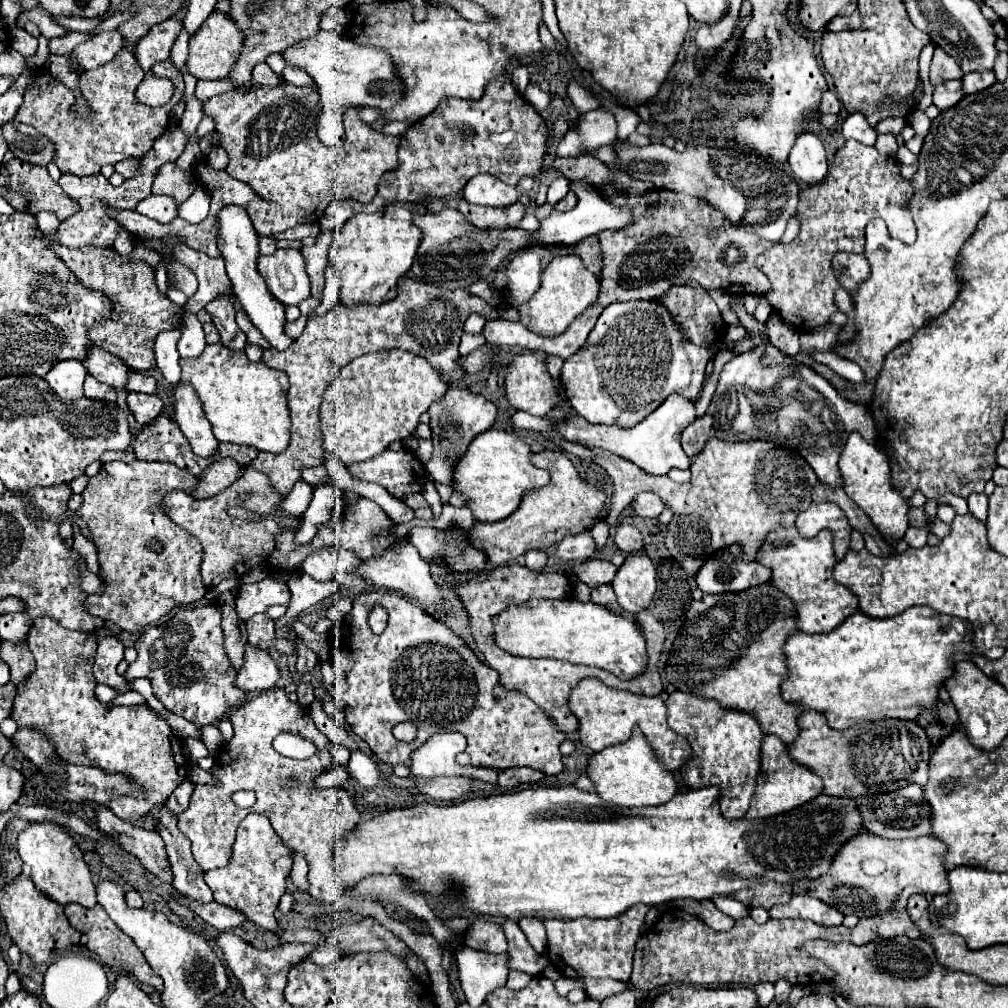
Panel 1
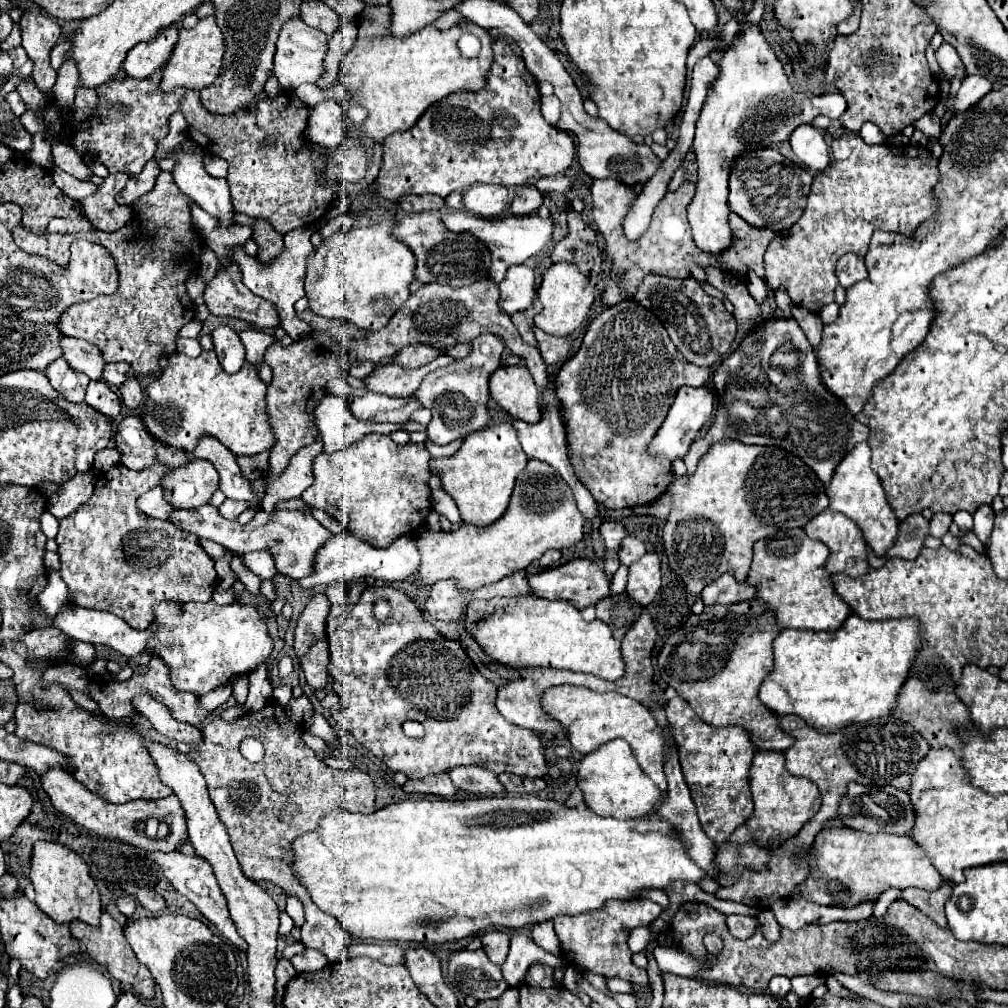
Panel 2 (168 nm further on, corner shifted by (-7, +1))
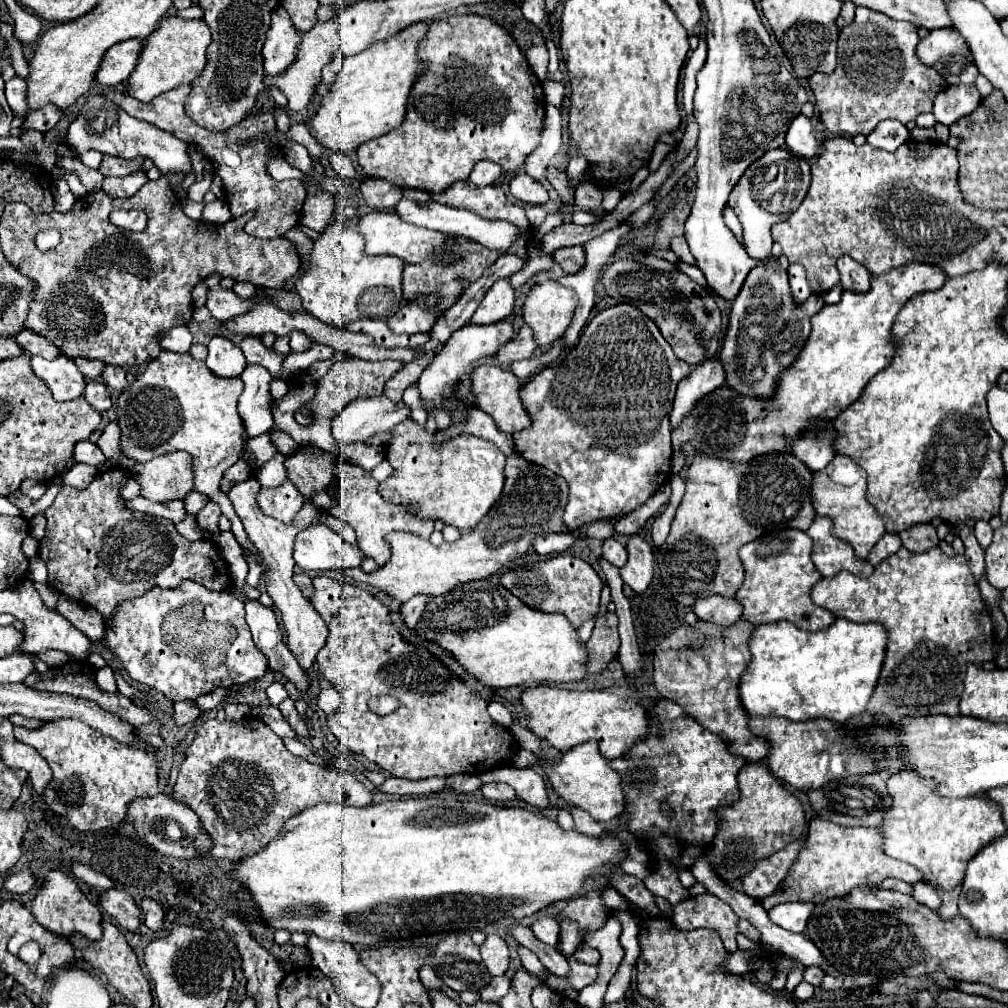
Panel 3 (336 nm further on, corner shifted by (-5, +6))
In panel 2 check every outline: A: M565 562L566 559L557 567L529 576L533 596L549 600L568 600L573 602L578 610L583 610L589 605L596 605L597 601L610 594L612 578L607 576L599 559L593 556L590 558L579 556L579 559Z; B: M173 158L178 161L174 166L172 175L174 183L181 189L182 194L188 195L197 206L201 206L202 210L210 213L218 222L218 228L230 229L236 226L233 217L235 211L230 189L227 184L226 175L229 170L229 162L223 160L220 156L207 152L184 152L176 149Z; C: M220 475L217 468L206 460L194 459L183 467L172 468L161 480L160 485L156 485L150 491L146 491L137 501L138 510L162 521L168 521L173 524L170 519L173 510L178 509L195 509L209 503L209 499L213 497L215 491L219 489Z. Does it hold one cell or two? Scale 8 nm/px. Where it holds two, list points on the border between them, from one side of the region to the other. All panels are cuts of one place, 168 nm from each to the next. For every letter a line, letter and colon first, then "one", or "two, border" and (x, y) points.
A: one
B: two, border (203, 153), (201, 155), (203, 168), (214, 177), (225, 178)
C: two, border (160, 485), (163, 489), (164, 497), (176, 509)

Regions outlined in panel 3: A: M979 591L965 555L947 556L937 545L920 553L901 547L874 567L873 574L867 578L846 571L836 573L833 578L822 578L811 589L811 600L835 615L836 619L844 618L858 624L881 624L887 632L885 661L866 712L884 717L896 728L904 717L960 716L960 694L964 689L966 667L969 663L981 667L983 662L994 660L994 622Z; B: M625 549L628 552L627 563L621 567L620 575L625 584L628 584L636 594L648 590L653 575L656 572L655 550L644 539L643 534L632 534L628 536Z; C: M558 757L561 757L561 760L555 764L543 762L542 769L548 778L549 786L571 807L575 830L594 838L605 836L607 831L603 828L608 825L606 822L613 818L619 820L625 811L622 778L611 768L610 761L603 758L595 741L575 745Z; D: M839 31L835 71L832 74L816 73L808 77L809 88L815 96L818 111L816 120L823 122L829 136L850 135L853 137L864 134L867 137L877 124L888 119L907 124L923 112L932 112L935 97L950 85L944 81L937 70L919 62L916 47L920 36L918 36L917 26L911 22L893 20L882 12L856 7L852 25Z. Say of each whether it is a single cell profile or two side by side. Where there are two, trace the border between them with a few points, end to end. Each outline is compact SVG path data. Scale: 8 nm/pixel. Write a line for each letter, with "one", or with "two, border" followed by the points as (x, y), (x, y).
A: one
B: one
C: two, border (571, 807), (573, 805), (580, 807), (604, 825)
D: one

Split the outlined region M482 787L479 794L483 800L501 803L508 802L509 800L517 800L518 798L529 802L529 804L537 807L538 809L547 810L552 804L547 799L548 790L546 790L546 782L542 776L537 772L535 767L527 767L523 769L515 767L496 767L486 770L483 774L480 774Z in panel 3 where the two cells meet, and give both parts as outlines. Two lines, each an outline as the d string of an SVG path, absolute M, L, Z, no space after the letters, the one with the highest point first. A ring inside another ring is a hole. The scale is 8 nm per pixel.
M496 767L486 770L480 774L482 785L492 782L507 783L511 785L517 797L529 802L529 804L538 809L547 810L552 804L547 799L548 790L546 790L546 782L537 772L535 767L527 767L523 769L515 767Z
M492 782L490 784L484 784L480 788L479 794L483 800L501 803L508 802L509 800L517 800L517 793L514 788L507 783Z

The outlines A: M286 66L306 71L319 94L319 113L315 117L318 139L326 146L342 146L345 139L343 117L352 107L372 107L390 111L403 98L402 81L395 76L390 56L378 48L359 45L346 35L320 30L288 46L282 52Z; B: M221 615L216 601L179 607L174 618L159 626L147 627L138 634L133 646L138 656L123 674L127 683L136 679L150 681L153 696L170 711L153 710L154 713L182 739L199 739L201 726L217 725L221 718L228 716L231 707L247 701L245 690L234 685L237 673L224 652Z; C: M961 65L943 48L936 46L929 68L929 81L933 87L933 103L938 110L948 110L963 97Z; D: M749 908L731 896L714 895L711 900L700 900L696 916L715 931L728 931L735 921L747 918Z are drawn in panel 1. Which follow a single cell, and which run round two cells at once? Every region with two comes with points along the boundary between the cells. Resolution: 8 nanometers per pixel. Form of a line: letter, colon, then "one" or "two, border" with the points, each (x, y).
A: one
B: two, border (170, 713), (180, 715), (184, 719), (200, 726)
C: two, border (960, 79), (951, 78), (932, 86)
D: two, border (710, 901), (723, 911), (735, 920)

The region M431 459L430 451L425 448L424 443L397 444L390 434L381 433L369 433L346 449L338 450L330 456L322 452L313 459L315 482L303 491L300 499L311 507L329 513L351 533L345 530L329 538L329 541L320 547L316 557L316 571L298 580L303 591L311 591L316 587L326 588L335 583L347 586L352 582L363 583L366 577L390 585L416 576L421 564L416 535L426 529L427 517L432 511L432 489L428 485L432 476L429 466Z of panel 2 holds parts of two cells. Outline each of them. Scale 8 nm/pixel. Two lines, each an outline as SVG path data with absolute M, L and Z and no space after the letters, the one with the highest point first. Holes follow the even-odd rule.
M369 433L333 455L328 456L323 452L317 455L313 459L315 482L303 491L300 499L311 507L329 513L359 540L365 540L374 547L385 548L397 537L419 535L426 529L427 517L432 511L432 489L428 485L432 476L429 466L431 459L430 451L424 443L397 444L390 434Z
M347 530L334 535L329 541L320 547L316 557L316 571L308 577L299 579L298 584L303 591L311 591L316 587L326 588L335 583L350 585L352 582L362 582L366 577L391 583L407 581L415 577L421 564L421 553L416 535L397 537L385 548L374 547L365 540L359 540L353 533Z

